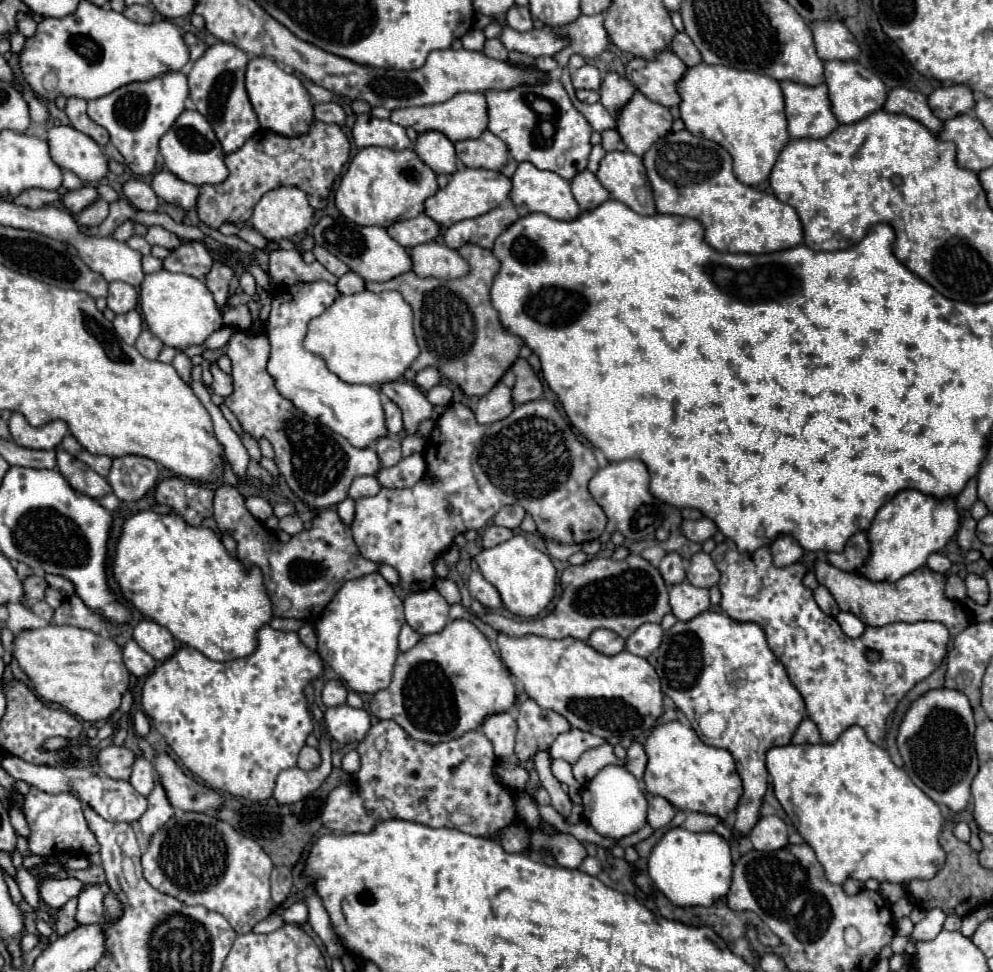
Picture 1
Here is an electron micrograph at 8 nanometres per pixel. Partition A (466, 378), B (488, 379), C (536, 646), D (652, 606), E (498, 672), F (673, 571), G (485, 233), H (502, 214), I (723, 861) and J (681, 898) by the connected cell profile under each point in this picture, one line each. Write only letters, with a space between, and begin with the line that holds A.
A B
C
D
E
F
G H
I J

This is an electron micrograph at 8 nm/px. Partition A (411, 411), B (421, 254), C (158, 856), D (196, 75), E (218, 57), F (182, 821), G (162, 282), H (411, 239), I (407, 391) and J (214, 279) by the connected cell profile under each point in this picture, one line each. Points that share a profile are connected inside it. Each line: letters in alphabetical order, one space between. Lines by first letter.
A I
B
C F
D E
G
H
J

